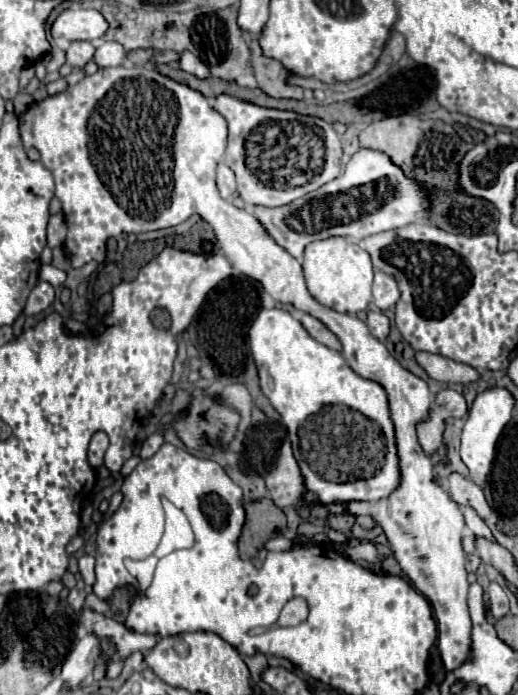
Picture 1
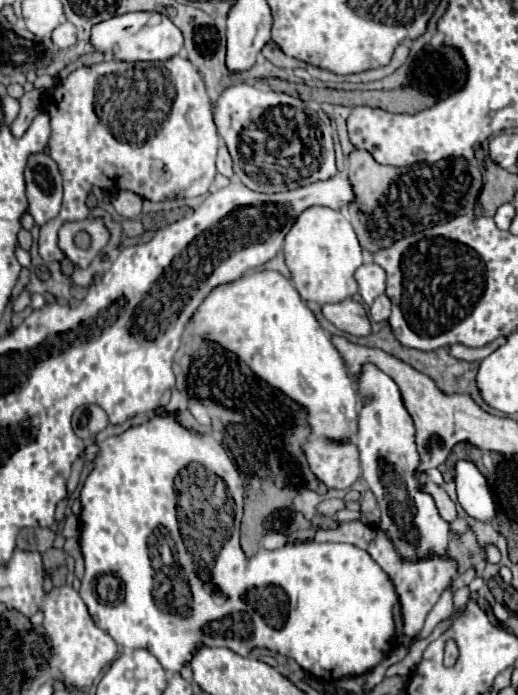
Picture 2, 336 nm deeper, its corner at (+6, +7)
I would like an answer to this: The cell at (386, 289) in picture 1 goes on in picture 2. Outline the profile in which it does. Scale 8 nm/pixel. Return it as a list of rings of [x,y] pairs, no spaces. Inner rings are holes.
[[[365,264],[357,268],[355,280],[359,284],[359,294],[365,304],[371,304],[377,296],[385,292],[385,270],[377,264]]]

